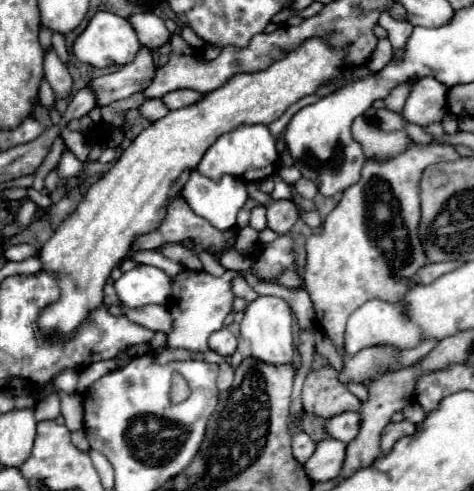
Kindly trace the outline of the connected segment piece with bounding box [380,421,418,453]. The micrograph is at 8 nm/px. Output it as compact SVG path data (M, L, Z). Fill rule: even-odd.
M400 421L400 423L388 423L384 427L384 433L382 433L382 439L380 439L380 447L382 447L382 453L390 453L392 451L392 445L396 445L396 441L400 437L406 437L408 433L414 433L418 427L410 421Z

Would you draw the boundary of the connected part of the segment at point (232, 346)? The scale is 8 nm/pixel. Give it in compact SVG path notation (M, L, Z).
M220 329L220 331L210 335L208 345L210 345L212 351L216 351L216 353L220 353L224 357L230 357L236 351L236 347L238 347L238 337L230 329Z

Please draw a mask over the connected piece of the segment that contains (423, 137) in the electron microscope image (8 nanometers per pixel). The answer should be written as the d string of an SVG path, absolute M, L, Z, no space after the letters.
M410 121L404 123L404 129L408 129L408 137L416 143L432 143L432 137L428 133L424 133L424 129L420 125L412 125Z

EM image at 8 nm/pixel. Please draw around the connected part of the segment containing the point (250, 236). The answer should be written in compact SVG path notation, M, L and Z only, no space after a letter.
M244 227L244 229L240 229L240 233L238 233L236 249L246 255L246 253L250 253L250 251L254 249L254 243L256 243L256 241L258 241L258 231L252 229L252 227Z

